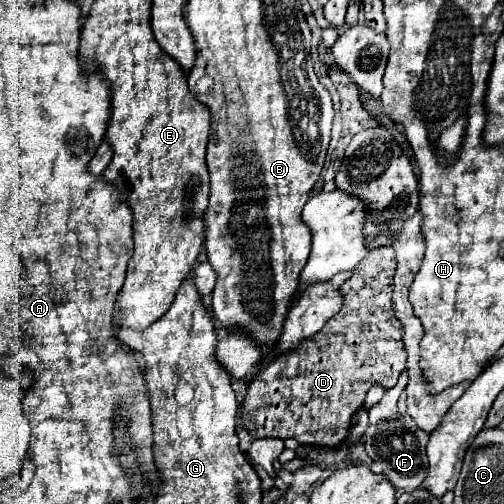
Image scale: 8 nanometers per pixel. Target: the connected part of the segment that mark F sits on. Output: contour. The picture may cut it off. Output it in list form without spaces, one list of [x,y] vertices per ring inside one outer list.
[[[406,370],[400,374],[399,379],[402,380],[398,380],[397,386],[385,390],[383,398],[371,406],[371,410],[369,410],[371,426],[363,438],[365,438],[367,454],[373,458],[373,462],[377,462],[377,466],[383,468],[383,474],[393,482],[393,486],[399,490],[413,490],[413,488],[421,486],[421,482],[425,480],[427,470],[429,470],[429,464],[425,458],[425,446],[429,442],[429,434],[419,430],[409,416],[399,414],[397,396],[405,389],[403,379],[408,379]]]

